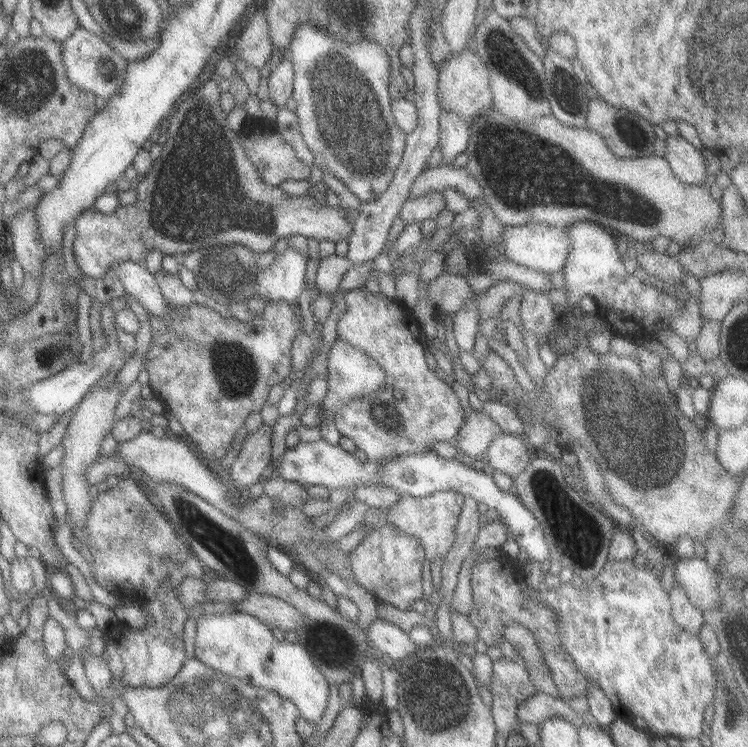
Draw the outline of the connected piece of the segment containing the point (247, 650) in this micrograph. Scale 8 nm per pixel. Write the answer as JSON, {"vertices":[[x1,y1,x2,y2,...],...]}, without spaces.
{"vertices":[[228,611,196,618,194,657,210,669,235,677,255,688,264,688,296,706,299,718,316,725,327,706,328,683,299,644,277,641,271,630,253,616]]}

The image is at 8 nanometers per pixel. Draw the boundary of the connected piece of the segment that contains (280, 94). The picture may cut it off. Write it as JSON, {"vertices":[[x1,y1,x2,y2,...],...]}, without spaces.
{"vertices":[[287,57,280,58,279,63,269,73,264,73,268,86,268,100,280,109,292,98,292,64]]}

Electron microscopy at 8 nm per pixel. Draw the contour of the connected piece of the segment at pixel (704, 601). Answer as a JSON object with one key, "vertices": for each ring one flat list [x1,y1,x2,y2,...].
{"vertices":[[693,556,691,558,671,561,673,580,688,601,700,611,713,608,719,593,716,584,719,580,714,570,705,559]]}

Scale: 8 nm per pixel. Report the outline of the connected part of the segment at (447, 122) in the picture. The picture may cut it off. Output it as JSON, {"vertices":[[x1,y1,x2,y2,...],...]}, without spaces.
{"vertices":[[440,108,439,140,437,148,442,154,443,164,451,164,457,156,463,156,469,140,468,123,461,120,454,112]]}

